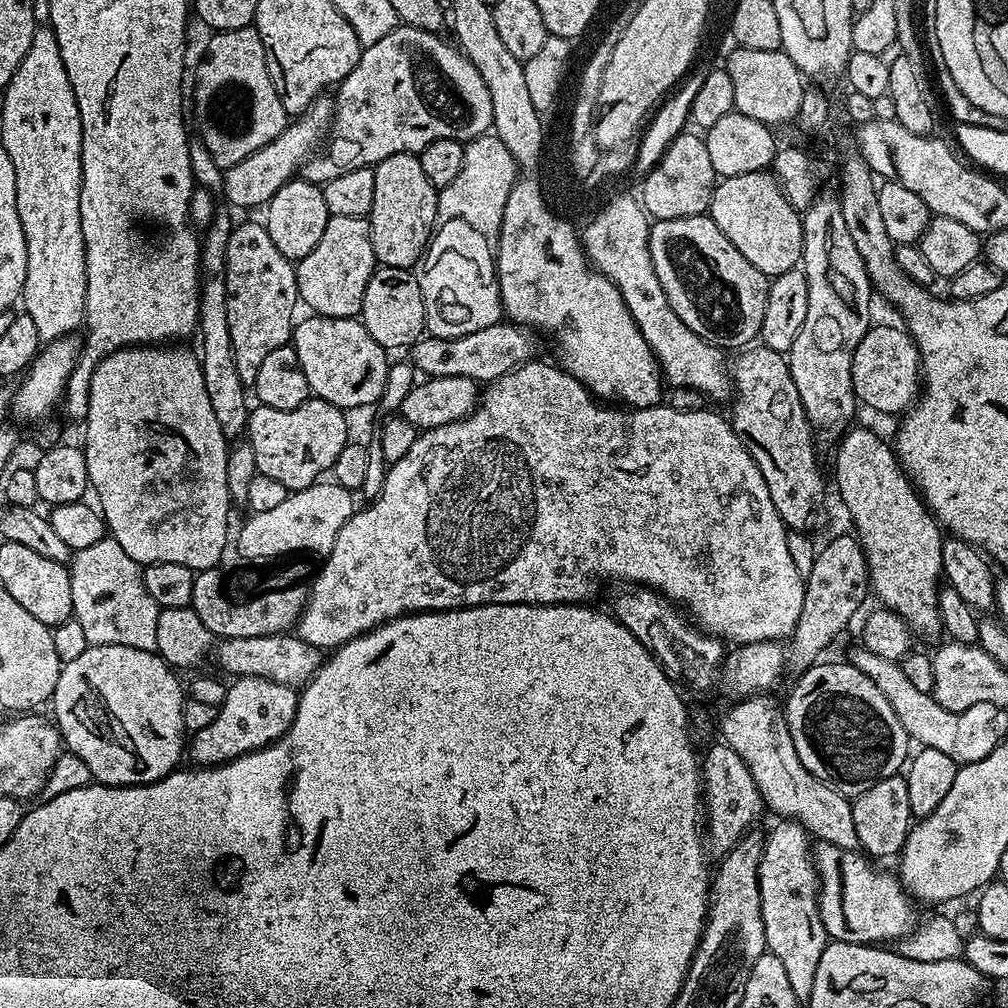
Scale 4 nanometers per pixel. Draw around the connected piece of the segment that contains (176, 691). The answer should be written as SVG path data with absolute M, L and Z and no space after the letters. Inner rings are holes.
M94 645L82 653L79 658L74 658L74 662L66 662L60 669L58 686L54 690L50 701L51 715L54 717L56 726L60 729L61 739L67 751L72 752L86 766L92 774L92 779L98 784L107 784L109 788L133 788L139 784L153 784L162 778L166 778L171 772L177 771L181 763L180 755L186 752L186 733L182 722L182 710L186 699L186 688L178 677L177 669L160 657L159 652L150 650L135 649L131 646L122 645Z

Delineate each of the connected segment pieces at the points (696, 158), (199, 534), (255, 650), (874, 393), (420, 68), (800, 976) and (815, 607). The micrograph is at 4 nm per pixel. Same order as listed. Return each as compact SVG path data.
M683 130L677 134L662 154L661 160L643 177L644 189L638 192L638 196L643 203L644 211L653 221L690 218L708 212L718 177L710 163L710 153L706 151L703 135L690 131L692 130Z
M125 346L119 348L117 352L111 352L110 355L104 357L104 361L94 370L94 374L90 378L90 386L88 387L88 410L86 413L86 421L88 420L88 429L85 430L84 436L88 441L82 444L84 457L86 458L86 470L88 471L88 483L94 489L96 488L96 496L100 499L98 503L99 511L102 513L107 531L110 536L118 541L126 550L130 557L134 558L141 566L149 564L174 562L181 566L191 568L194 573L201 572L207 568L217 567L221 562L220 559L224 556L224 551L228 548L228 511L234 508L231 495L227 490L227 460L230 449L230 441L223 436L222 427L218 426L218 419L215 418L215 412L210 404L210 395L206 392L206 383L203 378L203 370L201 368L201 357L194 351L187 352L184 348L168 348L169 346Z
M296 634L263 636L262 638L224 638L215 645L214 660L215 656L221 668L229 672L229 677L270 678L270 682L285 684L294 689L307 684L322 663L321 649L310 646Z
M880 324L869 327L868 333L858 342L852 363L852 385L857 401L876 412L892 416L903 414L916 403L922 391L920 355L916 344L903 327Z
M398 26L394 30L390 30L390 34L386 34L386 38L381 38L378 42L374 42L374 46L364 48L361 51L358 66L354 66L354 70L350 70L348 77L335 89L332 127L328 129L328 134L323 141L322 147L313 152L304 161L302 169L303 179L309 180L312 184L322 186L326 182L330 182L330 178L338 178L342 174L347 174L349 170L373 167L378 162L382 162L382 158L390 158L390 154L402 154L403 152L418 154L427 144L442 138L467 142L485 135L492 128L494 102L490 102L490 90L486 88L486 82L482 80L482 74L478 74L476 67L465 58L463 52L460 51L459 47L451 39L448 39L449 41L443 40L442 37L443 35L440 32L427 32L421 28Z
M791 818L781 819L763 837L764 853L760 859L760 893L762 894L762 926L764 927L764 947L782 961L786 969L790 987L802 1002L808 1002L814 987L814 976L822 952L830 943L826 926L822 926L820 913L820 877L816 875L816 866L812 858L813 845L808 844L810 833L803 825Z
M852 534L834 537L825 548L817 551L814 564L804 577L802 614L784 651L787 671L798 677L817 663L823 657L820 655L843 634L844 627L855 618L856 611L869 596L868 563L860 541Z

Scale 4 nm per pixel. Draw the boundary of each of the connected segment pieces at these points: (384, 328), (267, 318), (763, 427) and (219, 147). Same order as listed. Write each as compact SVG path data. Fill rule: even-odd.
M377 267L370 278L370 282L366 282L366 295L362 297L362 310L359 319L366 326L370 338L374 338L374 342L378 342L385 350L404 347L404 349L407 349L415 344L426 332L419 275L415 271L406 268Z
M240 224L233 227L225 256L227 325L238 377L245 386L255 385L266 354L285 347L292 339L292 311L298 308L296 264L274 246L267 227Z
M748 346L737 356L740 357L730 364L734 393L732 429L754 458L758 470L762 470L766 490L770 490L770 502L774 502L774 510L778 510L785 528L812 534L824 520L824 476L816 461L818 444L808 424L802 398L798 398L798 386L794 386L785 353Z
M255 26L230 30L229 32L217 31L208 40L208 49L196 68L196 89L190 92L190 108L196 111L196 128L198 139L205 144L220 169L229 168L242 158L250 158L262 146L274 142L278 134L288 127L290 117L278 98L278 90L270 78L268 69L268 51L264 48L262 38Z

